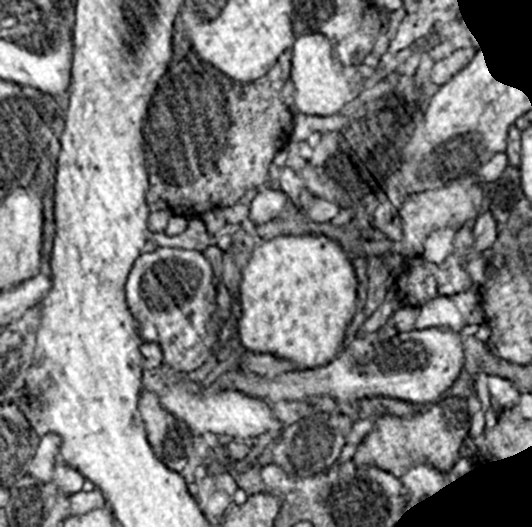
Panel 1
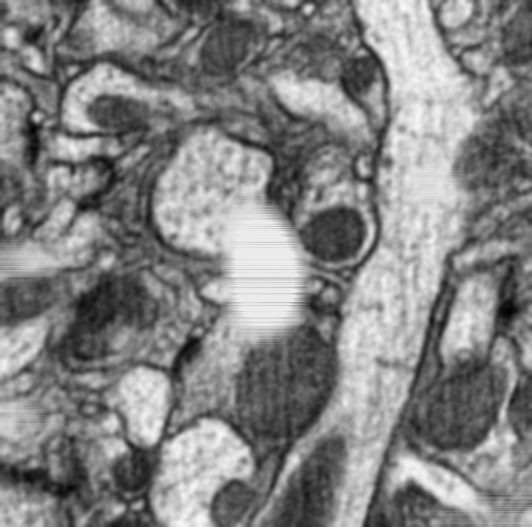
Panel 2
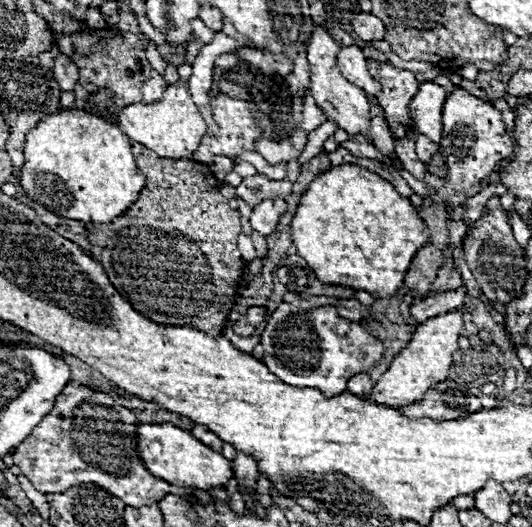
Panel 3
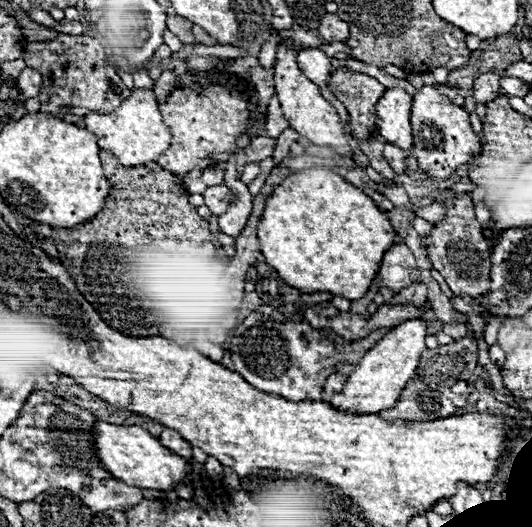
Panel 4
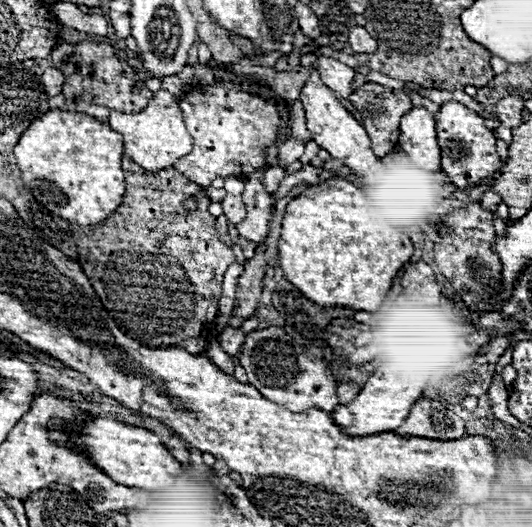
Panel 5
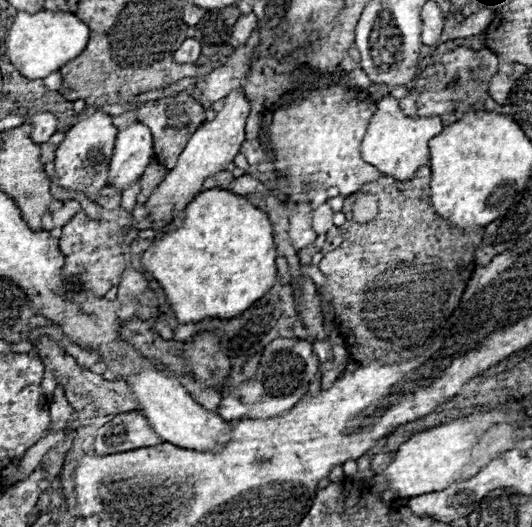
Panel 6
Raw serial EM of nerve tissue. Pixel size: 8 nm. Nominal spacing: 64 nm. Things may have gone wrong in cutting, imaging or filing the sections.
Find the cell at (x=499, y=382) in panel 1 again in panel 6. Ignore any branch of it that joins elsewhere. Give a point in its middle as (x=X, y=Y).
(x=44, y=125)

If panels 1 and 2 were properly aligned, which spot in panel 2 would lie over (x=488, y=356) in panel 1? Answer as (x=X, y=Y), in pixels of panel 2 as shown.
(x=36, y=93)

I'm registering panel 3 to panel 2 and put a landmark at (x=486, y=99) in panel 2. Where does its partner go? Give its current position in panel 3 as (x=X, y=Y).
(x=405, y=517)

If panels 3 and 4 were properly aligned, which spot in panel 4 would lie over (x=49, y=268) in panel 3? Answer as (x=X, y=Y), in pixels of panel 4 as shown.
(x=18, y=276)

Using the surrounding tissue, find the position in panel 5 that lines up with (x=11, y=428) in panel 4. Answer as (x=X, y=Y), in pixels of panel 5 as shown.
(x=21, y=425)

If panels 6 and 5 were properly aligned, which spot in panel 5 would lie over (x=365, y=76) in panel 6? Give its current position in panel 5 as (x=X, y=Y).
(x=184, y=68)

